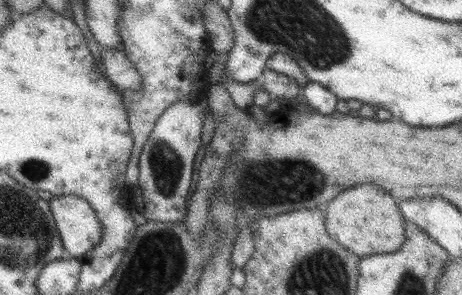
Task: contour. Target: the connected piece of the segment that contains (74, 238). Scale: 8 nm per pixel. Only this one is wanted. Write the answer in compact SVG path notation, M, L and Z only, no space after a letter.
M76 195L51 196L48 206L63 249L80 259L101 239L101 224L91 206Z

